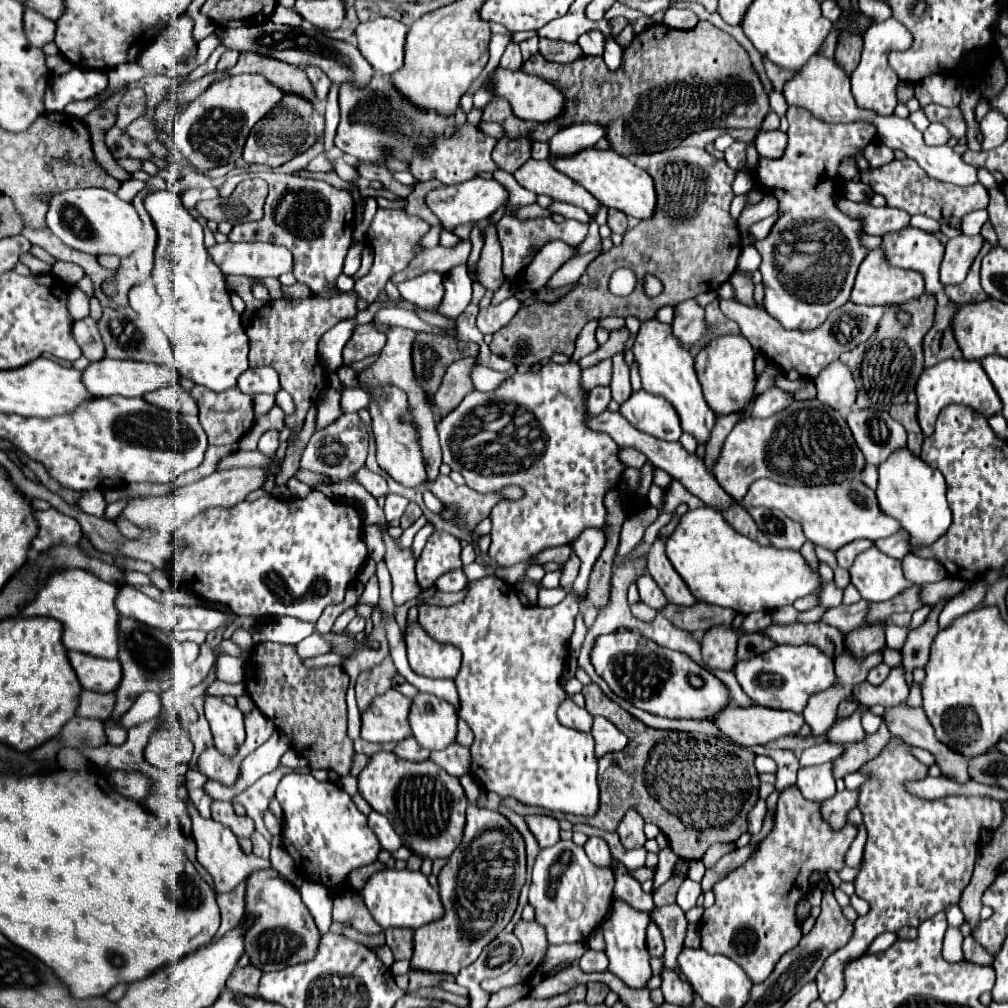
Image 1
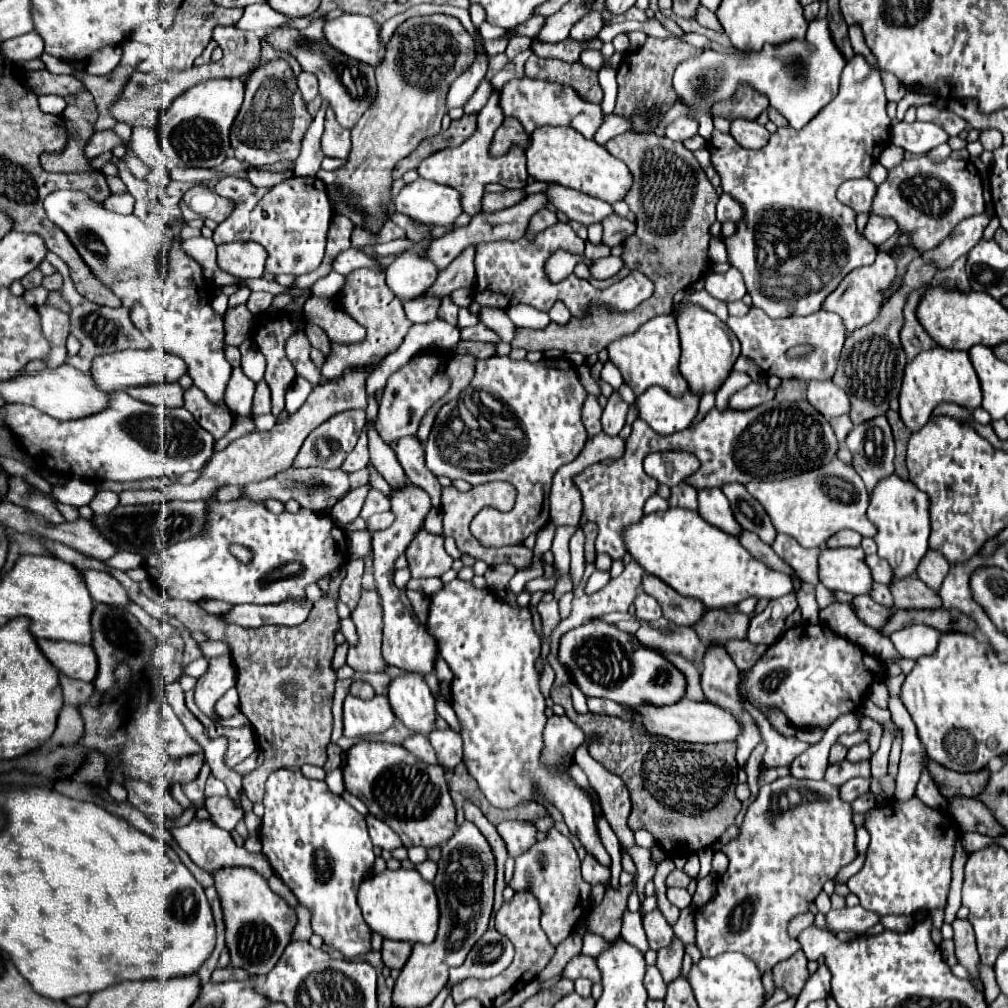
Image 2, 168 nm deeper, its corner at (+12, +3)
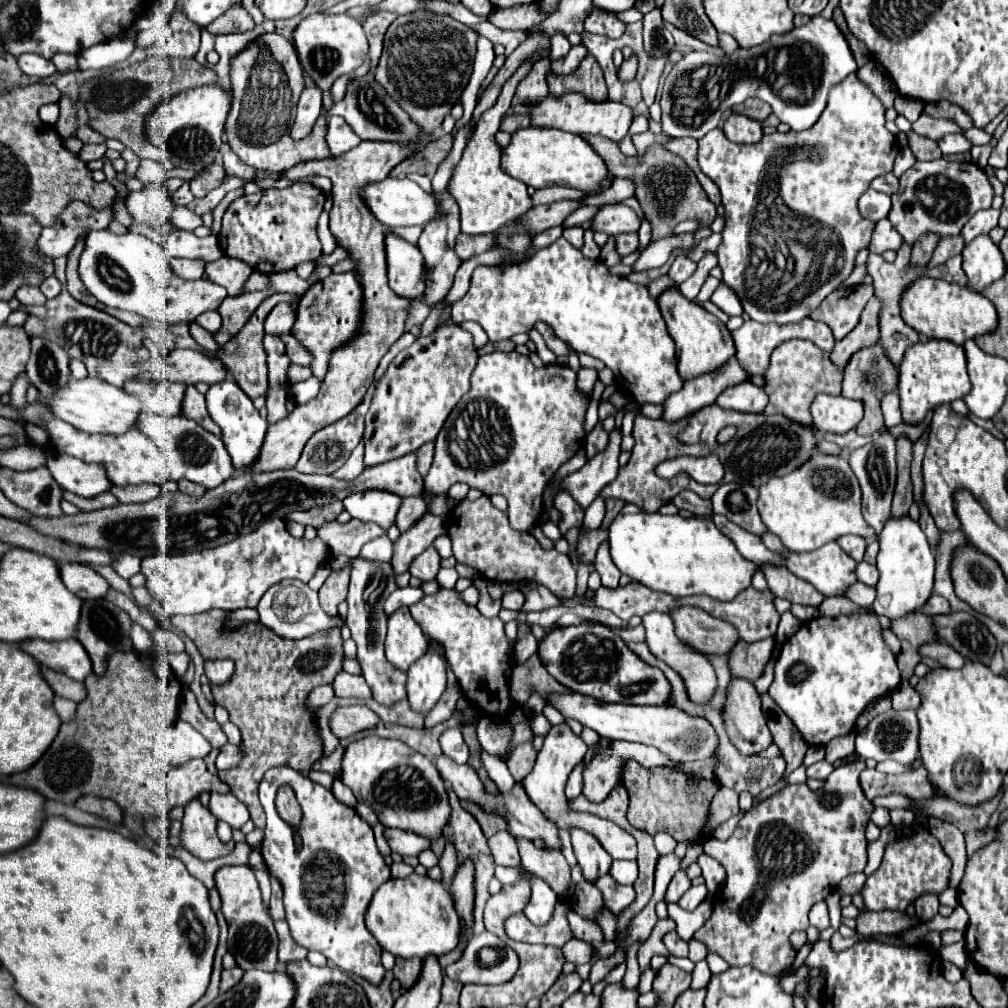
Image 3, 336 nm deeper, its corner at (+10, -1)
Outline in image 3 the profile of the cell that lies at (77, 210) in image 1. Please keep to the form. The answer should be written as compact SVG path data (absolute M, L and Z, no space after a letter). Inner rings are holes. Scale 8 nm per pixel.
M111 231L89 233L79 259L79 277L103 305L137 313L163 325L193 323L201 313L217 309L227 297L227 291L209 279L185 281L177 277L169 265L169 253L135 231L127 231L125 235Z

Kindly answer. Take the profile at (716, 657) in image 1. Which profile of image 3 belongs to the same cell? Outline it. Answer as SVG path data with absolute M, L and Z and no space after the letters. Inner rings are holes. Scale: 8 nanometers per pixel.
M733 679L727 701L725 725L733 745L743 755L759 755L765 751L773 743L773 737L765 713L761 711L761 697L753 683Z

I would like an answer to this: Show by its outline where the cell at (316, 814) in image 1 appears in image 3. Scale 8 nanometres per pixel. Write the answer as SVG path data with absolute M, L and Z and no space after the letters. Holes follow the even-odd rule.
M275 767L263 775L263 781L259 785L259 799L267 813L267 827L261 843L261 855L267 863L269 873L279 879L285 891L285 911L287 911L287 923L291 927L291 937L295 939L297 945L305 947L307 951L321 951L341 971L359 975L371 985L381 985L385 977L385 967L381 965L383 949L379 947L377 939L371 935L371 931L365 925L365 911L371 903L373 893L379 889L379 885L391 879L391 869L387 867L387 863L383 861L375 845L373 829L357 815L353 807L339 803L329 789L325 789L319 783L313 783L309 777L289 767ZM281 785L293 787L297 801L303 809L299 839L293 839L291 827L275 811L275 795Z

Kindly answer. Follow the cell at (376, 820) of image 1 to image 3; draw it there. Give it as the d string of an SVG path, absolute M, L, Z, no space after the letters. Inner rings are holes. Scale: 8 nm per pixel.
M385 829L385 837L387 837L391 849L399 855L419 855L421 851L431 847L429 839L423 839L421 835L415 835L413 831Z

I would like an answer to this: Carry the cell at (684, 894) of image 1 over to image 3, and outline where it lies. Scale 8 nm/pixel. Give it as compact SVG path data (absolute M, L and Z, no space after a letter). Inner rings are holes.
M705 884L691 885L689 891L679 899L679 907L685 911L693 911L699 903L703 903L707 897L707 887Z

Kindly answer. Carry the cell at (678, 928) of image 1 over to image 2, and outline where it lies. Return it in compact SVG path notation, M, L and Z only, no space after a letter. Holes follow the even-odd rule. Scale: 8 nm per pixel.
M673 935L671 947L663 947L657 951L657 969L661 971L665 983L671 983L673 979L679 977L681 961L683 961L683 943L679 941L677 935Z

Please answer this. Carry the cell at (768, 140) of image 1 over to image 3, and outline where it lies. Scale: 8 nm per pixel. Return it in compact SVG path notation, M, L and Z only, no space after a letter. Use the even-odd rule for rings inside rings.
M735 113L723 123L723 133L733 143L755 143L763 137L759 121L743 115L735 115Z

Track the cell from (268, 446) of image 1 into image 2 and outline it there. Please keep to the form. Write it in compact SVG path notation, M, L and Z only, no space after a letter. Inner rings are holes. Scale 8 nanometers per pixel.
M269 413L269 415L259 415L257 419L253 419L255 421L255 431L259 431L259 433L267 433L267 431L271 431L273 429L273 425L277 423L277 419Z

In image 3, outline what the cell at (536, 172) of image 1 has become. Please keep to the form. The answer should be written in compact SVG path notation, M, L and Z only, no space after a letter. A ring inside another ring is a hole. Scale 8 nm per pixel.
M605 205L593 217L593 231L603 231L607 235L619 233L637 233L641 227L641 219L627 205Z

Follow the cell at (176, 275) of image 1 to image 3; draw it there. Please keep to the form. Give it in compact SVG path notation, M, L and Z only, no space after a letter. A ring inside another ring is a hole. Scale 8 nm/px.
M225 379L221 383L211 385L211 389L205 395L207 409L211 419L221 427L223 435L221 441L225 443L225 449L229 451L229 457L233 461L235 469L247 469L257 461L257 455L261 451L261 443L265 439L265 431L269 427L267 419L261 421L259 411L253 407L253 401L239 389L239 385L233 379Z

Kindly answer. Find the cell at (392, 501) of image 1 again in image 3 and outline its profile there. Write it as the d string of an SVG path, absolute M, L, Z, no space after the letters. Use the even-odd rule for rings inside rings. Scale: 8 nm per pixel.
M361 491L343 501L353 519L365 523L377 523L381 529L389 529L395 523L395 515L401 507L401 497L391 491Z

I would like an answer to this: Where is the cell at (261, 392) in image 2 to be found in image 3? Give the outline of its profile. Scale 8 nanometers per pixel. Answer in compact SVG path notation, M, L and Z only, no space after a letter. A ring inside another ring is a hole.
M279 293L279 295L271 295L267 297L255 311L255 315L251 315L251 319L245 323L245 327L229 341L225 343L223 347L219 347L219 351L215 351L215 357L221 359L229 373L233 375L235 383L243 389L243 393L249 397L249 399L255 399L259 395L263 395L269 387L269 381L267 381L267 359L265 359L265 349L263 349L263 323L265 323L265 317L271 313L271 309L279 303L279 301L297 301L299 295L297 293Z

